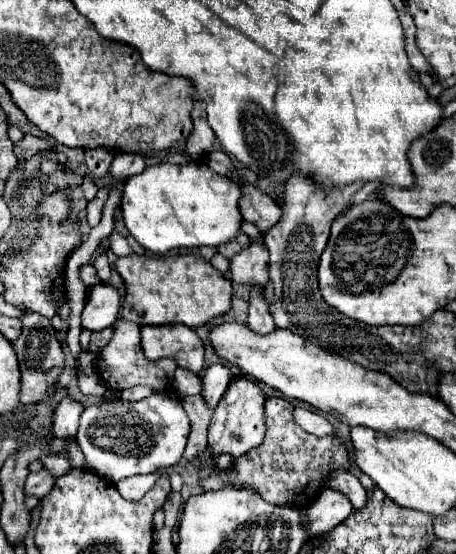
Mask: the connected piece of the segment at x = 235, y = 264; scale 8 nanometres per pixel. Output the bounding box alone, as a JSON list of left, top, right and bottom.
[232,240,268,284]

